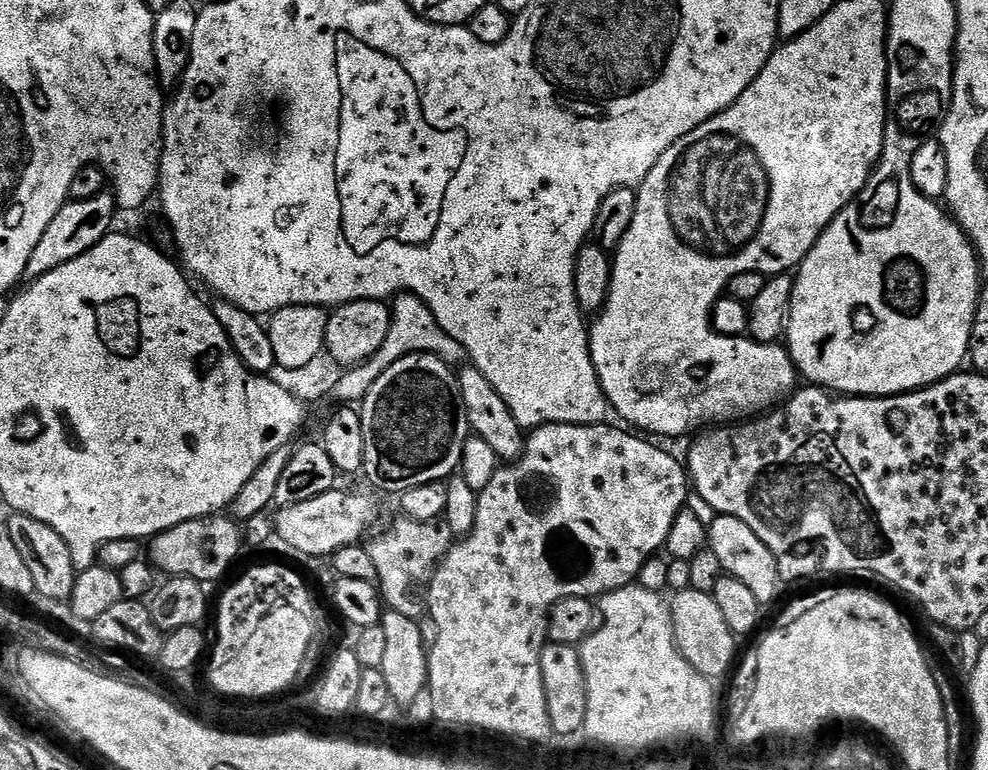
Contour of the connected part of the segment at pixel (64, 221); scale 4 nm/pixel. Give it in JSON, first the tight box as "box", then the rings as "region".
{"box":[25,190,118,281],"region":[[[108,190],[98,193],[94,198],[69,200],[62,210],[58,210],[58,214],[54,214],[54,222],[46,226],[46,234],[42,234],[38,246],[34,246],[30,262],[26,262],[25,277],[29,281],[37,280],[42,278],[42,274],[50,274],[50,270],[58,270],[58,266],[86,254],[86,250],[93,248],[103,236],[109,235],[116,212],[118,205],[115,195]]]}

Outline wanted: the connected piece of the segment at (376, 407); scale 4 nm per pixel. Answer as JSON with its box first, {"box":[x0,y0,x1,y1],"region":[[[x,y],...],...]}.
{"box":[358,352,470,494],"region":[[[415,352],[406,358],[396,360],[394,366],[390,366],[390,370],[386,370],[386,374],[382,374],[382,378],[378,378],[378,382],[374,382],[374,386],[370,386],[370,390],[364,401],[359,405],[358,411],[362,418],[362,434],[366,437],[366,454],[364,455],[362,476],[365,476],[374,487],[381,488],[384,492],[399,494],[410,490],[414,486],[426,486],[427,484],[447,481],[461,467],[463,446],[470,437],[470,429],[466,410],[463,408],[462,398],[459,394],[457,373],[453,371],[449,364],[442,362],[439,356],[431,356],[425,352]]]}

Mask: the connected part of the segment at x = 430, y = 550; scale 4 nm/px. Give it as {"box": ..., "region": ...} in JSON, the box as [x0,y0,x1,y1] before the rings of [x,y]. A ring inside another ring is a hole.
{"box":[366,518,454,621],"region":[[[400,518],[389,532],[377,540],[369,539],[366,547],[374,562],[378,591],[383,603],[391,611],[406,614],[406,618],[418,621],[428,610],[428,583],[436,573],[445,554],[452,549],[454,537],[445,522],[418,522]]]}

